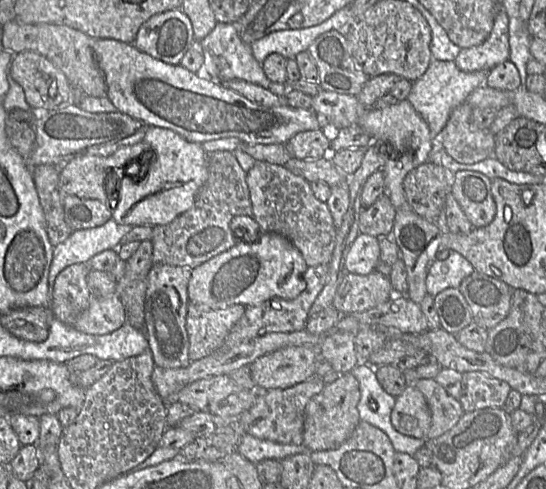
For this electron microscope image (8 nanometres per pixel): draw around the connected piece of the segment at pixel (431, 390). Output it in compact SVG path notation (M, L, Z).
M420 379L413 384L425 397L432 417L427 439L434 439L453 428L465 413L460 402L450 396L434 379Z

